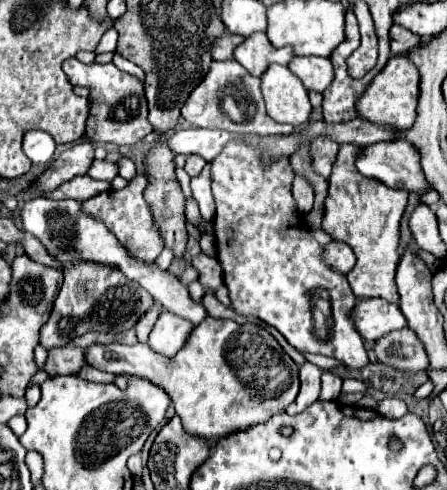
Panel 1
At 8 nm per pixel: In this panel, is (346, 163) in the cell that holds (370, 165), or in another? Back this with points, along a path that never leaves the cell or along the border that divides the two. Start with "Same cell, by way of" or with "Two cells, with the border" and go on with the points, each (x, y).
Two cells, with the border (363, 148), (363, 151), (356, 159), (356, 167), (362, 175), (382, 181), (388, 187), (410, 192)

